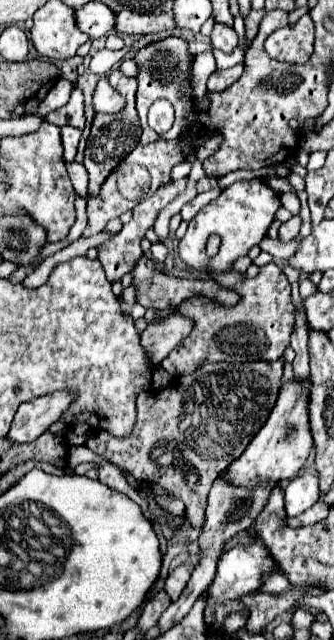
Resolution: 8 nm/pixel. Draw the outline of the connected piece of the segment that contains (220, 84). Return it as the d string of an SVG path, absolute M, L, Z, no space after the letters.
M238 63L238 65L234 65L232 69L212 73L212 75L210 75L210 79L208 79L208 91L210 91L210 93L226 91L226 87L230 87L234 81L238 81L238 79L240 79L242 71L244 71L244 65L242 65L242 63Z

